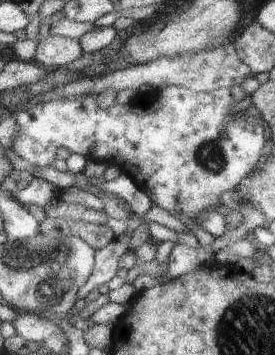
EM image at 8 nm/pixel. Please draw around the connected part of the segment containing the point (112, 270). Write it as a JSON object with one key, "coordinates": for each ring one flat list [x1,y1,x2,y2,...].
{"coordinates":[[130,233,120,234,102,248,94,251,90,276,78,288,75,300,85,298,92,288,97,288,100,284,106,284,116,274,118,269,117,262,121,255,127,251,129,241]]}

